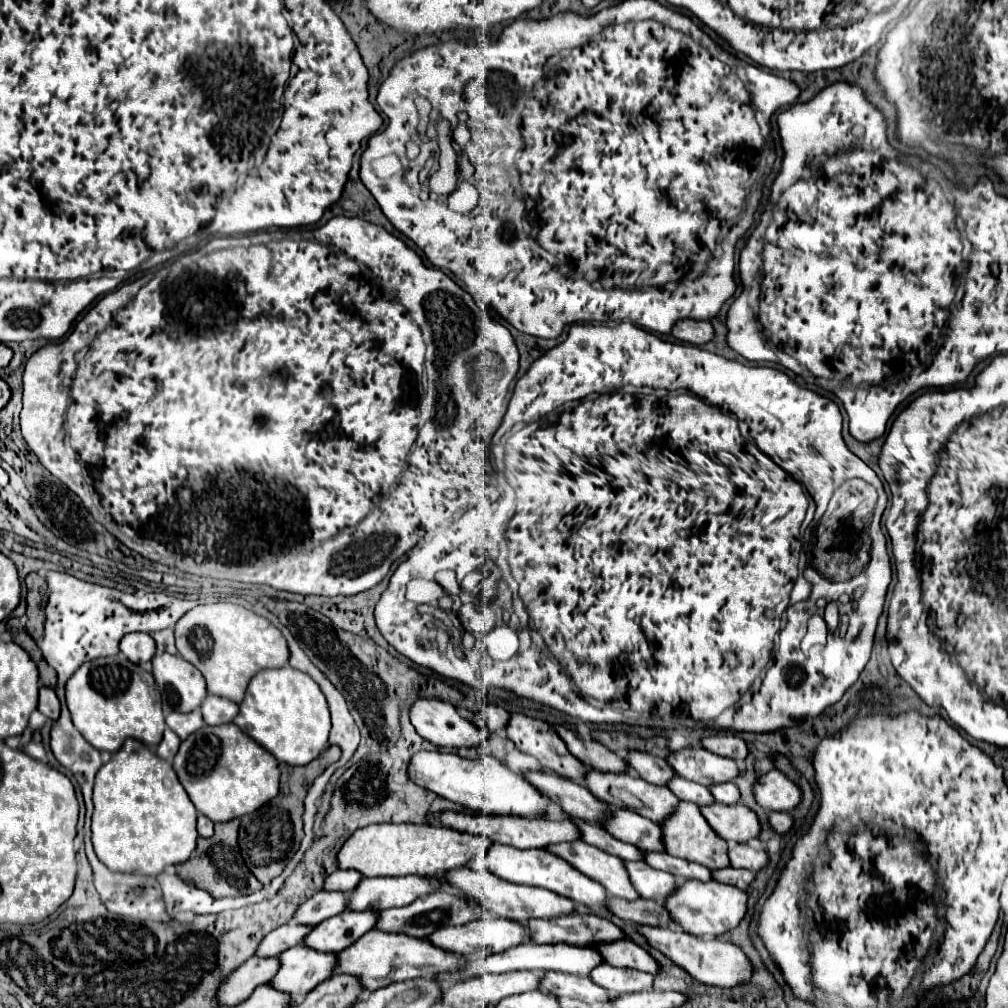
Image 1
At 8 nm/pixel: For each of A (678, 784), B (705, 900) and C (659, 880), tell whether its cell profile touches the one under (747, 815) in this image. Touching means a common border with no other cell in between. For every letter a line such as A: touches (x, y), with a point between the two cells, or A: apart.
A: touches (706, 804)
B: apart
C: apart

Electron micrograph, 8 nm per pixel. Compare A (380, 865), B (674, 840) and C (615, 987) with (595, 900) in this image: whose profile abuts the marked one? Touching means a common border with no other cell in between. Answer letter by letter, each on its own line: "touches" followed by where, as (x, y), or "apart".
A: touches (479, 854)
B: apart
C: apart

